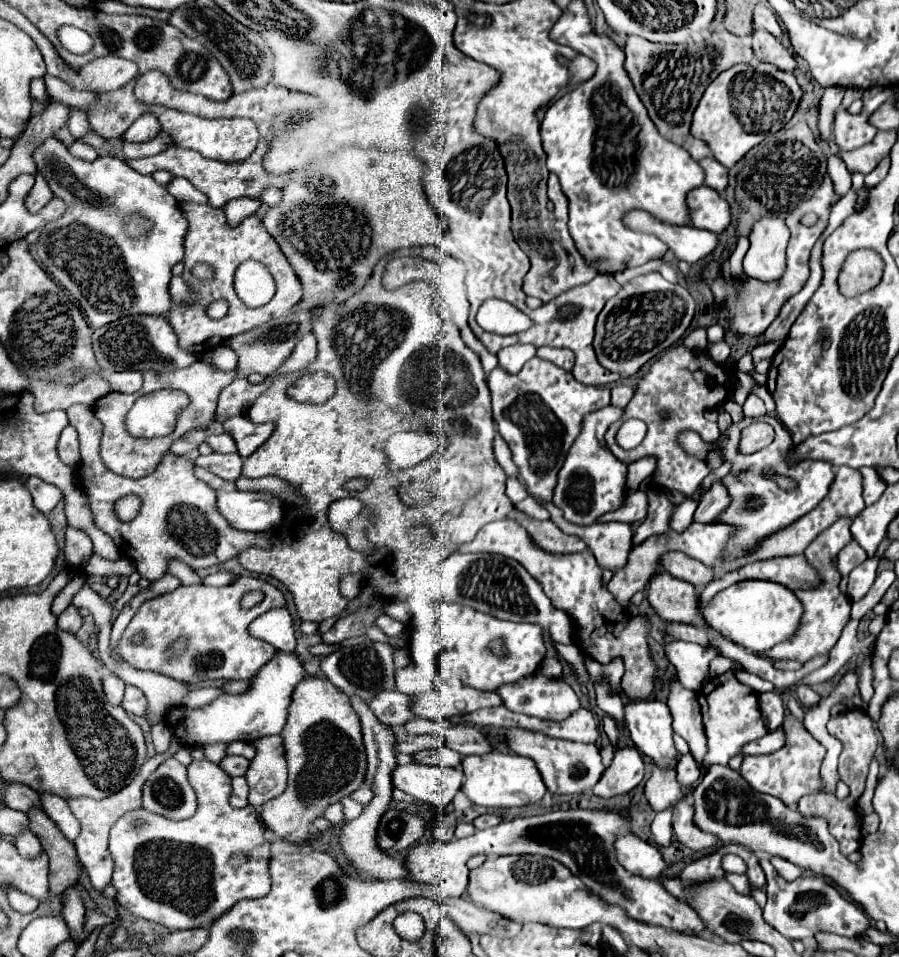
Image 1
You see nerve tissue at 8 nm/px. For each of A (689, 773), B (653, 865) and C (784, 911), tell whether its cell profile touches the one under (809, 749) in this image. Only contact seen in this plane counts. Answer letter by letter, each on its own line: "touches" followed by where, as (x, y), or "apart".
A: apart
B: apart
C: apart

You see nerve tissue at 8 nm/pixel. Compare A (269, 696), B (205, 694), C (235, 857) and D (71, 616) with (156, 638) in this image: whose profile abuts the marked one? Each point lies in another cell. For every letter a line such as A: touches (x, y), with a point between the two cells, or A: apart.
A: touches (263, 665)
B: touches (204, 683)
C: apart
D: apart

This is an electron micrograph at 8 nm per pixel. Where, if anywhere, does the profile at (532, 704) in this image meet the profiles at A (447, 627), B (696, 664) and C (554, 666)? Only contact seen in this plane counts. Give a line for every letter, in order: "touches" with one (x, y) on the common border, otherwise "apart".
A: touches (517, 681)
B: apart
C: touches (548, 677)

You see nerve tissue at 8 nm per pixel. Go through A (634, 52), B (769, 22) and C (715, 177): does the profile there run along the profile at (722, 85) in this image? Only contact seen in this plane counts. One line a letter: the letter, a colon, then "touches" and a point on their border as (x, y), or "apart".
A: touches (698, 104)
B: apart
C: touches (719, 162)

